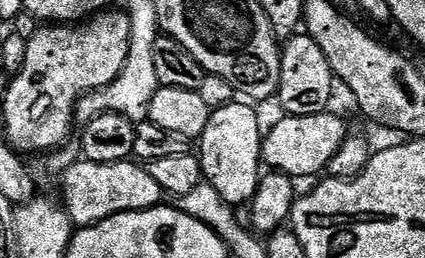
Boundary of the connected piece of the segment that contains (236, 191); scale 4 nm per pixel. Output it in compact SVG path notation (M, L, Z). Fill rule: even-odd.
M234 100L225 106L216 107L210 113L209 123L199 139L199 157L204 181L213 186L215 192L219 192L219 196L223 196L223 200L234 208L240 207L240 202L252 203L263 174L263 126L261 130L261 122L252 110L254 107L240 101Z

